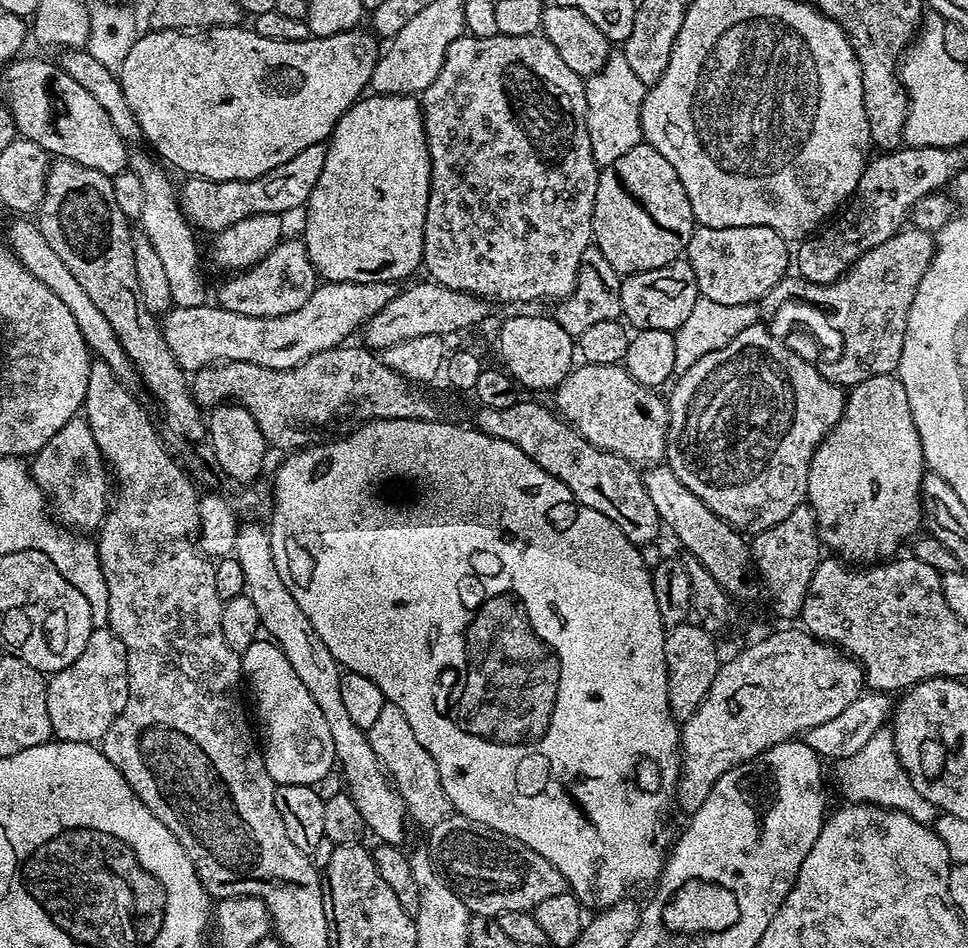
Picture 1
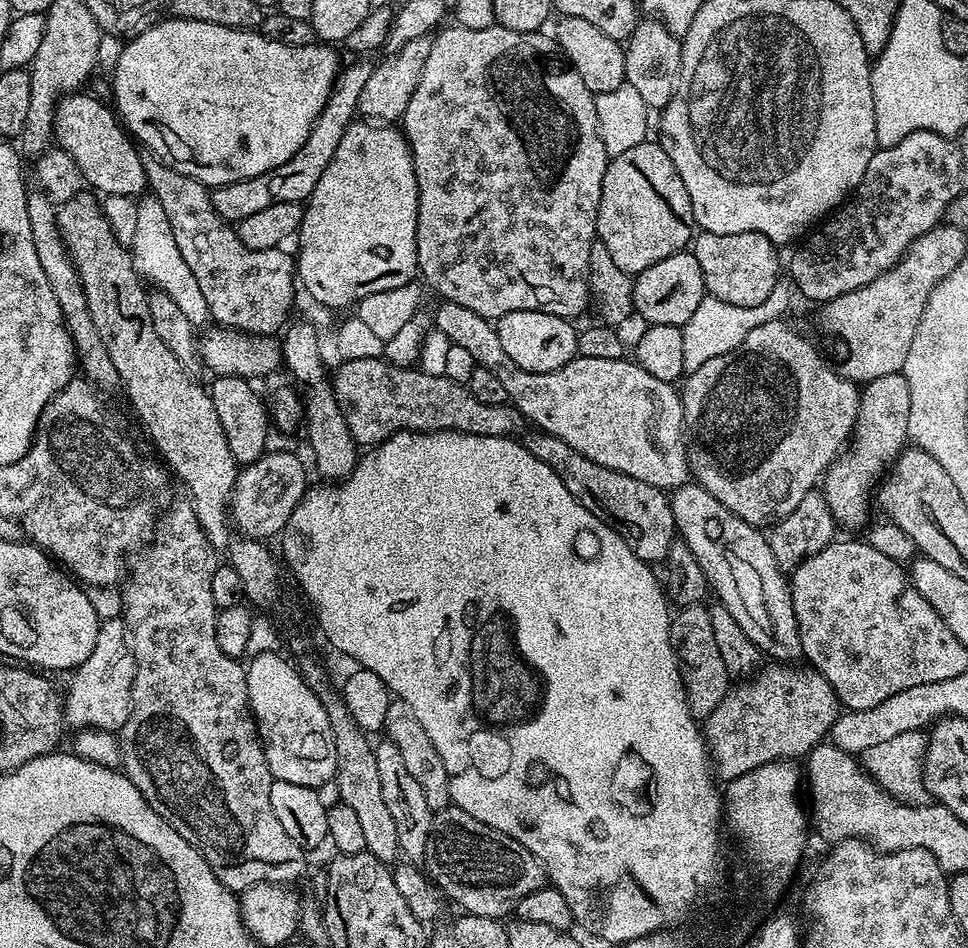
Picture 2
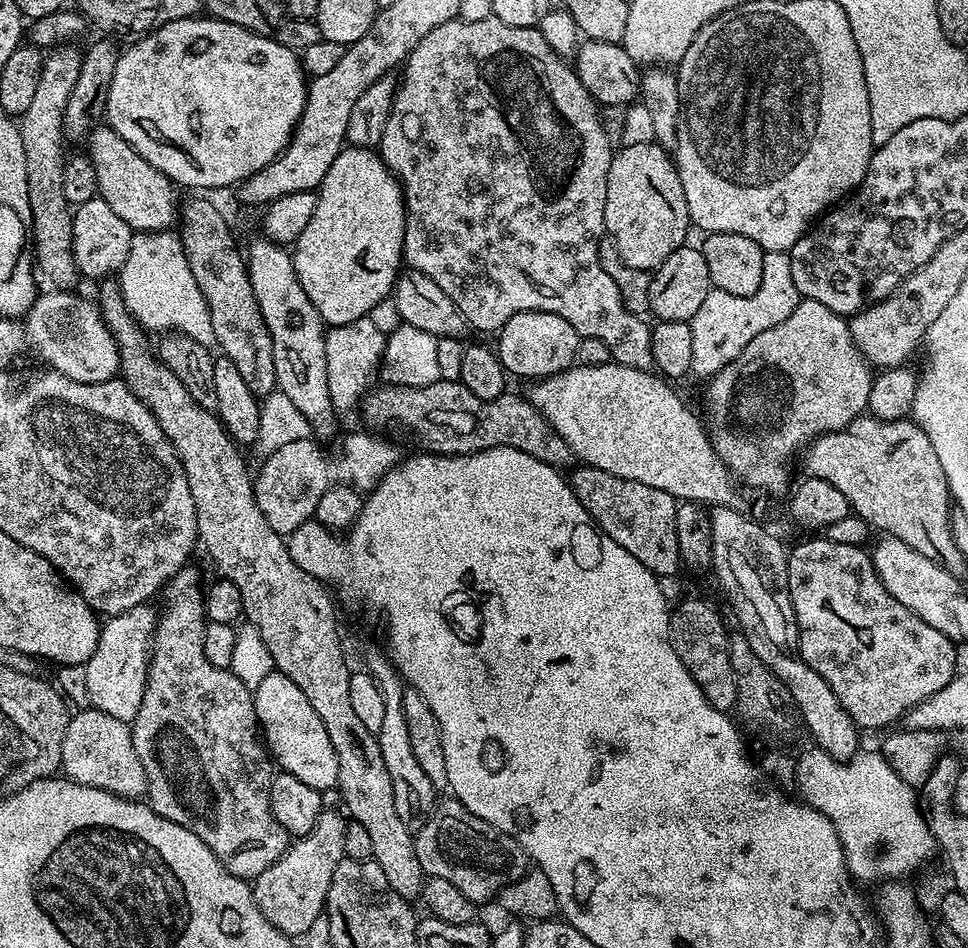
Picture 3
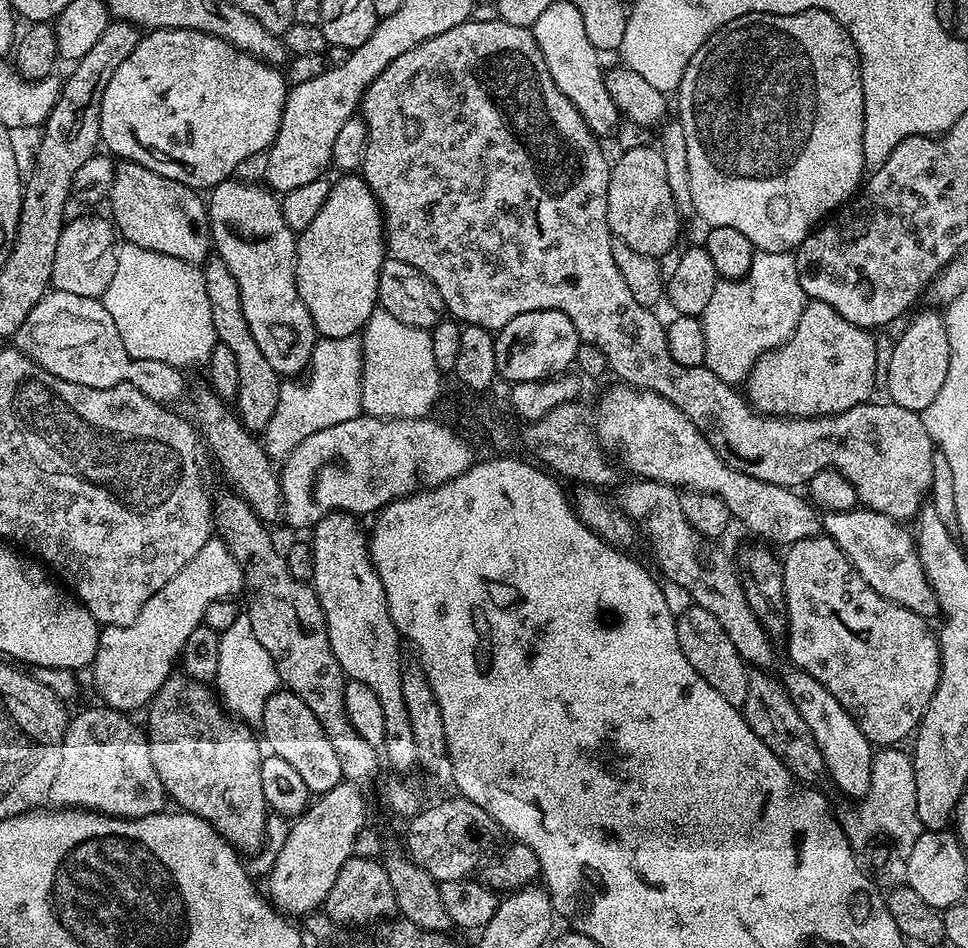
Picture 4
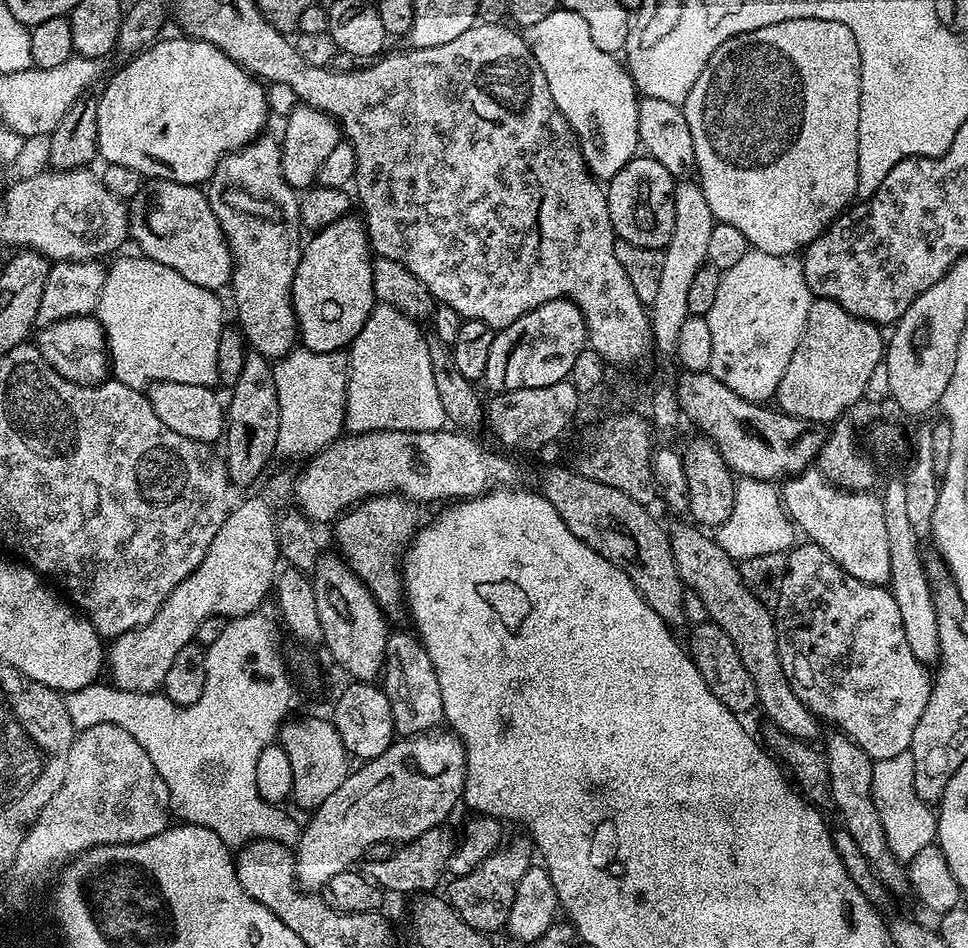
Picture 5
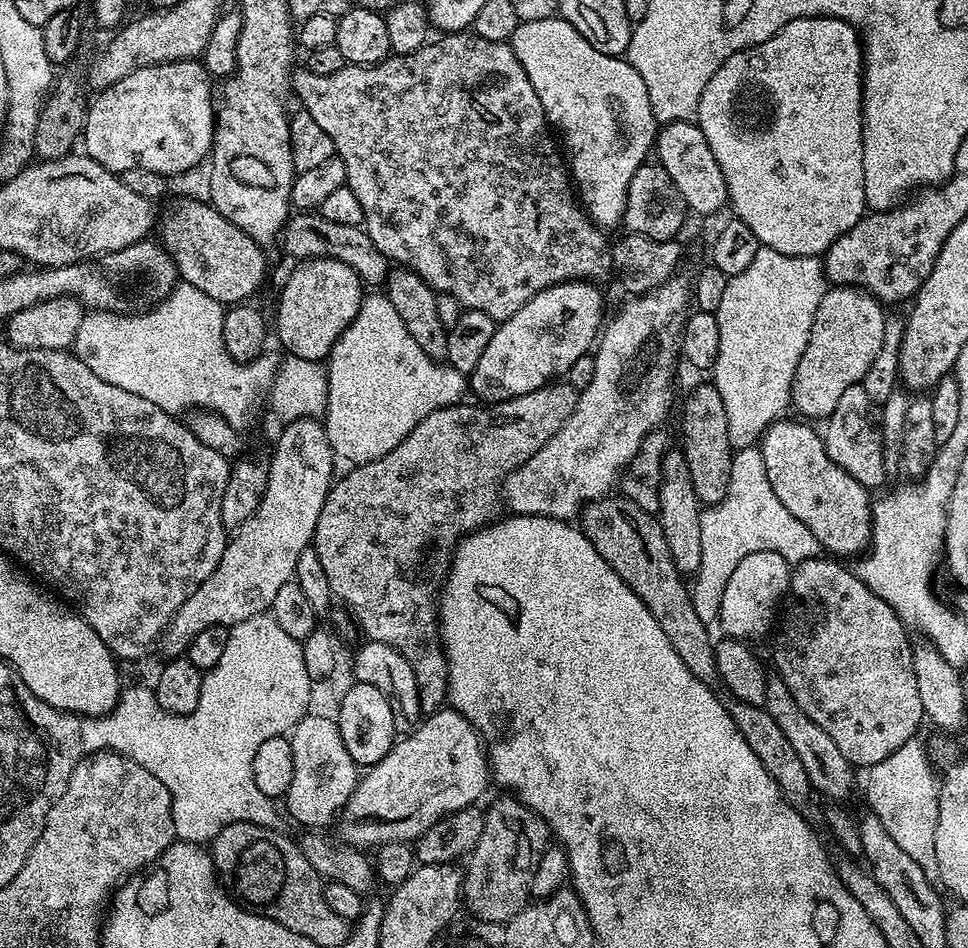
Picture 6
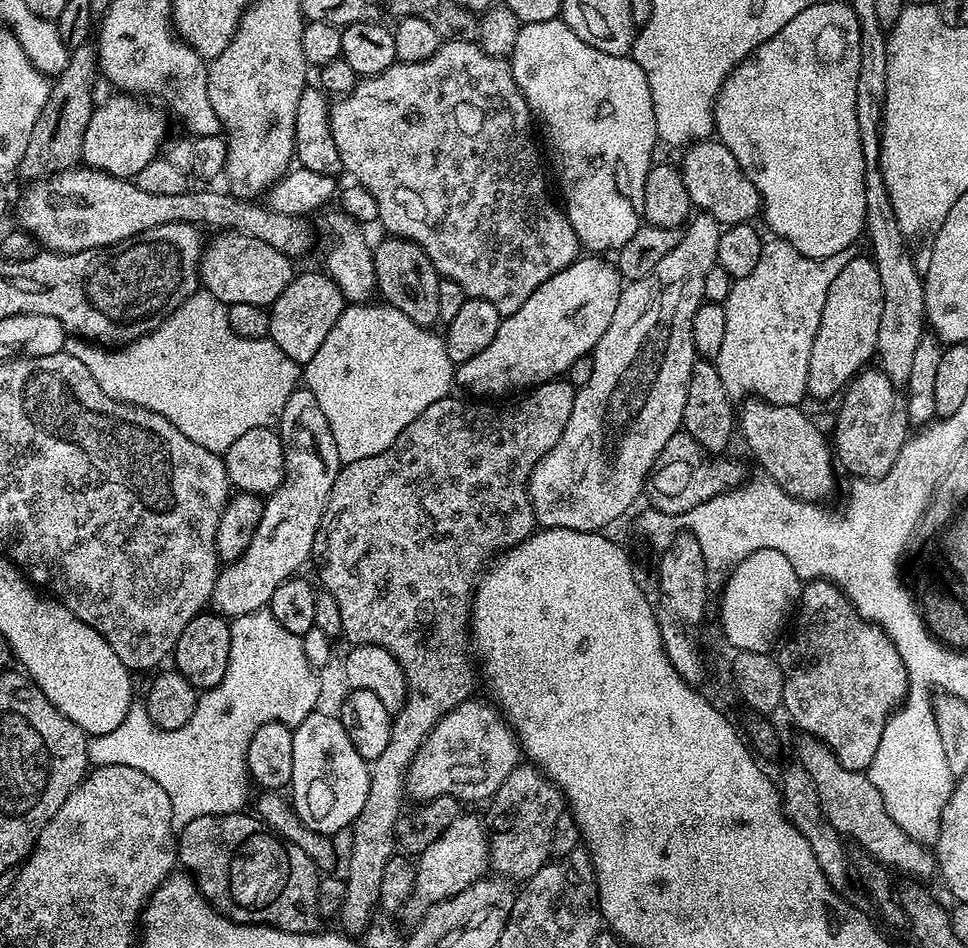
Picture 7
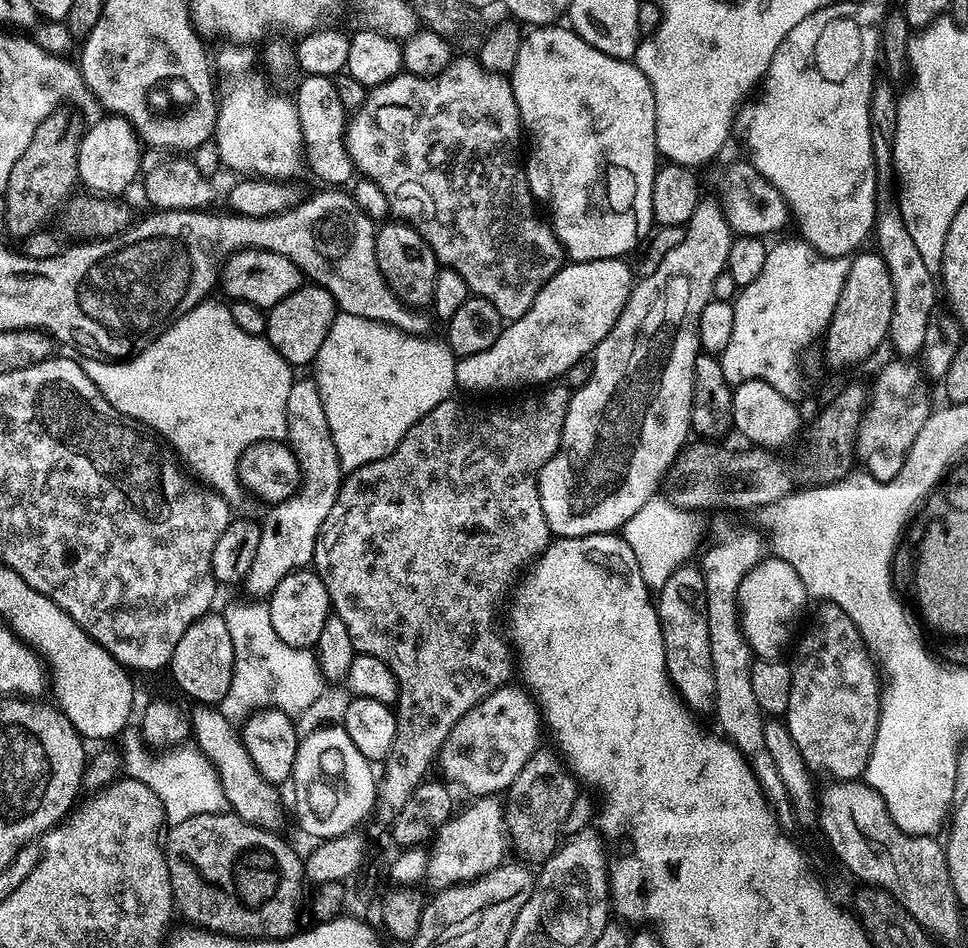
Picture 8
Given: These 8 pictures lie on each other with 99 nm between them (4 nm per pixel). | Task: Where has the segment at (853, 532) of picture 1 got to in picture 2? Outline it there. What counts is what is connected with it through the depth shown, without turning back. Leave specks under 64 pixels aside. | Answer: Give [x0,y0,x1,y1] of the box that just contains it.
[822,372,910,529]

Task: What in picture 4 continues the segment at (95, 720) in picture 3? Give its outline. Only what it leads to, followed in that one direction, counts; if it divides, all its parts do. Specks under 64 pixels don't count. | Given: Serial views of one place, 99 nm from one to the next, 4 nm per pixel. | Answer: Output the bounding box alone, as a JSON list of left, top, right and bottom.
[47,706,166,820]

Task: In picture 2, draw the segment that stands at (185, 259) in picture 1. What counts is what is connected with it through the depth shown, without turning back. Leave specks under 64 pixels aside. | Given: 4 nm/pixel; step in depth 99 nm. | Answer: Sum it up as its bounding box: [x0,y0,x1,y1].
[130,194,210,326]

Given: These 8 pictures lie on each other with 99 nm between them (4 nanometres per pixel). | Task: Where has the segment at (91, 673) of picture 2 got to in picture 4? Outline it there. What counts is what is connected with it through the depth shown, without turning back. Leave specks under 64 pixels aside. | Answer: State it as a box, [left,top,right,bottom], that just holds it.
[90,538,244,714]

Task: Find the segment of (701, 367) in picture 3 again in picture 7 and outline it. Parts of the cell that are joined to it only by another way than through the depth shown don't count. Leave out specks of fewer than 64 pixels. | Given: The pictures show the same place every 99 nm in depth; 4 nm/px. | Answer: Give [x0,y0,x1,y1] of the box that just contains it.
[714,239,849,406]

